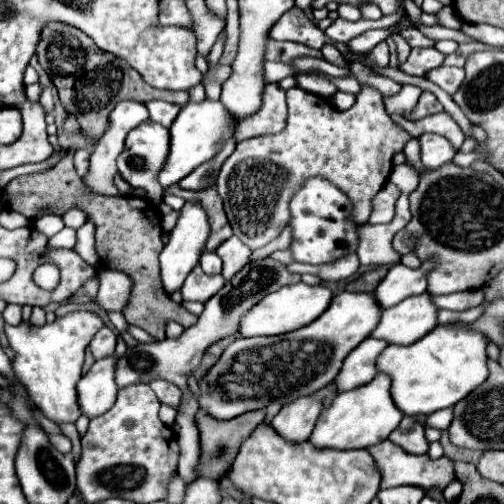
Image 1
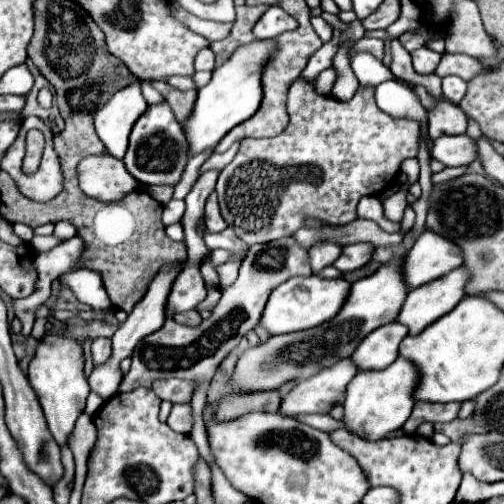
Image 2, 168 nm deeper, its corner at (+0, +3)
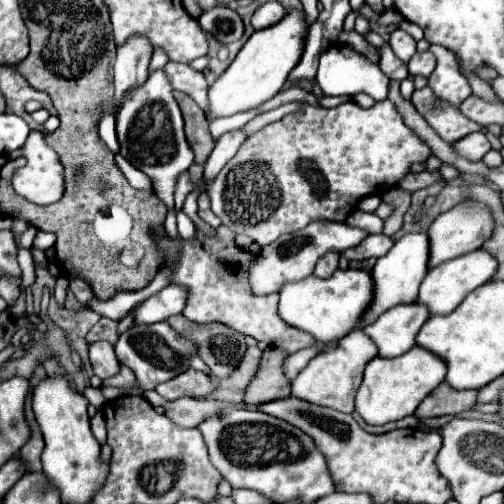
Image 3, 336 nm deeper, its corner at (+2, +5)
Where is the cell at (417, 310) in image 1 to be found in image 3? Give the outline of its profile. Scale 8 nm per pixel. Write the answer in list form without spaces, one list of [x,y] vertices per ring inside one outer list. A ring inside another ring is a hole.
[[[478,249],[478,251],[466,253],[462,257],[454,257],[450,261],[444,261],[442,265],[436,265],[434,269],[430,269],[430,273],[426,275],[426,279],[420,285],[420,295],[416,301],[424,303],[432,315],[450,313],[464,301],[464,297],[470,291],[474,291],[476,287],[490,281],[496,271],[498,271],[498,261],[486,249]]]

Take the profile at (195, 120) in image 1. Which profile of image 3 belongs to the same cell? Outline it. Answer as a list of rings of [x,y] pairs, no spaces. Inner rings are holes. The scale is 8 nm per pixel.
[[[290,9],[282,21],[276,25],[270,25],[262,31],[254,31],[252,37],[246,41],[246,45],[240,49],[232,65],[226,69],[226,73],[210,87],[208,97],[210,97],[210,113],[208,119],[216,117],[226,117],[234,115],[238,111],[248,111],[264,101],[272,99],[284,85],[288,73],[298,65],[302,53],[304,53],[304,41],[306,41],[306,15],[304,11]]]

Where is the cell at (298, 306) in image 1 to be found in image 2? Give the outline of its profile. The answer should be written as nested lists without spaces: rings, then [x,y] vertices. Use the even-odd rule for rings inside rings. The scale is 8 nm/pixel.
[[[318,275],[292,277],[272,291],[272,295],[264,307],[264,313],[260,317],[260,325],[270,335],[292,333],[292,331],[316,327],[324,321],[330,321],[340,311],[348,291],[350,291],[350,283],[342,277],[338,277],[338,279],[322,279]]]

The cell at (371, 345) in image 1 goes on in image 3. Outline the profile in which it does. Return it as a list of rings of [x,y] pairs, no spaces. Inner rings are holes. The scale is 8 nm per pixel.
[[[422,303],[398,305],[384,311],[364,331],[378,345],[380,357],[398,357],[416,345],[416,335],[428,317],[430,313]]]

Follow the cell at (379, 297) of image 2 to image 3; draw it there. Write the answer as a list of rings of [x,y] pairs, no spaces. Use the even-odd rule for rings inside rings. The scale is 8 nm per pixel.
[[[408,233],[402,239],[398,239],[394,243],[394,247],[376,261],[374,269],[372,269],[372,277],[374,277],[374,301],[370,305],[370,309],[364,315],[364,325],[372,323],[374,319],[378,319],[382,315],[382,311],[394,307],[394,305],[402,305],[402,303],[414,303],[418,297],[418,287],[422,283],[422,279],[428,273],[428,261],[430,261],[430,239],[428,233]]]

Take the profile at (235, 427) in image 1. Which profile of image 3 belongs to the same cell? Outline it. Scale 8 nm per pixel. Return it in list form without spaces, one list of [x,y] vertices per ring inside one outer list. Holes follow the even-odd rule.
[[[266,349],[262,355],[260,371],[246,389],[246,403],[258,405],[274,399],[290,397],[290,381],[284,375],[284,359],[288,357],[282,349]]]

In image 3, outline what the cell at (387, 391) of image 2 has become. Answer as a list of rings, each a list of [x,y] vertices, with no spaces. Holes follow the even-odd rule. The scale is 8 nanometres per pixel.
[[[412,347],[408,353],[392,359],[374,357],[364,371],[364,381],[356,395],[356,411],[370,425],[384,425],[398,421],[416,411],[416,407],[446,379],[446,361],[426,351],[424,347]]]

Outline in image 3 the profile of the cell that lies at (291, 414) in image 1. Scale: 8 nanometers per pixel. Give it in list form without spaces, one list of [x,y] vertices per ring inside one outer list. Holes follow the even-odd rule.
[[[352,331],[346,337],[338,339],[332,349],[316,355],[310,363],[298,373],[292,381],[292,395],[314,405],[330,407],[342,413],[354,413],[354,397],[360,389],[366,361],[374,359],[378,353],[374,343],[366,337],[364,331]]]

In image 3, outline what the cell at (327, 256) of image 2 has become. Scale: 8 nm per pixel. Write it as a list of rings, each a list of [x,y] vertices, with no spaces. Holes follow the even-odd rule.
[[[328,253],[324,255],[318,263],[316,263],[316,269],[314,269],[314,275],[316,277],[322,277],[322,279],[328,279],[332,277],[332,273],[338,269],[338,253]]]

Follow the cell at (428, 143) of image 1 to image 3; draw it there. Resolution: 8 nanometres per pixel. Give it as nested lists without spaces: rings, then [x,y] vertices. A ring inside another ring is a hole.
[[[478,131],[478,133],[470,133],[470,135],[466,135],[464,139],[456,141],[456,143],[454,143],[454,149],[456,149],[462,157],[466,157],[466,159],[470,159],[470,161],[480,161],[480,159],[492,149],[492,145],[490,145],[490,141],[486,139],[486,135],[484,135],[482,131]]]

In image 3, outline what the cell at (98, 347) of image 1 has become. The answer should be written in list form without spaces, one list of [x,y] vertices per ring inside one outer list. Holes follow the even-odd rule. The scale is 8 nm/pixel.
[[[96,341],[90,345],[90,363],[94,367],[94,375],[100,379],[114,377],[120,371],[120,361],[116,359],[114,347],[106,341]]]

